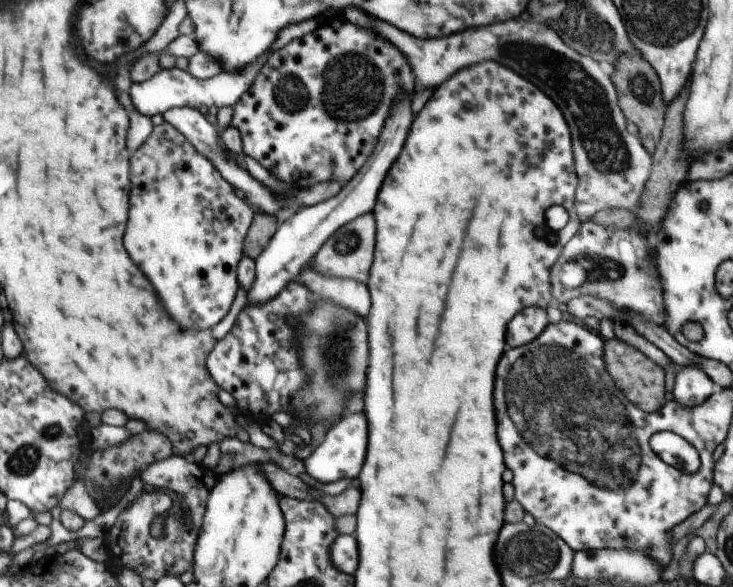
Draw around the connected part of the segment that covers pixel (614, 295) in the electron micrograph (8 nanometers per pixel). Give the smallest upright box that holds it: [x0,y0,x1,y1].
[550,221,665,326]

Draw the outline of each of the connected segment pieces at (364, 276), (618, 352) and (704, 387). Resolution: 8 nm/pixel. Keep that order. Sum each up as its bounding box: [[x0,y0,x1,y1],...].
[[312,212,376,283],[604,337,666,413],[672,363,716,407]]

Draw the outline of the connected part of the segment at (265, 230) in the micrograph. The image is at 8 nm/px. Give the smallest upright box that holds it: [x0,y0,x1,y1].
[244,213,278,260]

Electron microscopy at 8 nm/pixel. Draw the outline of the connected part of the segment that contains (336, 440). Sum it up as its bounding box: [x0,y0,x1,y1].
[304,412,368,484]

